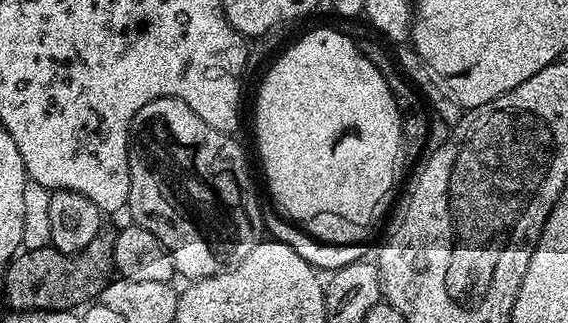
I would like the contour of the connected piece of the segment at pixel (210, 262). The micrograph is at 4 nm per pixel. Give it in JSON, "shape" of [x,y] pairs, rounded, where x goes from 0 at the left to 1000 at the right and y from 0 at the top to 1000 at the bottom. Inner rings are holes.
{"shape":[[[305,297],[257,316],[232,368],[232,406],[225,412],[229,601],[222,656],[232,666],[238,690],[264,712],[264,724],[285,749],[312,845],[319,858],[324,851],[331,873],[405,836],[454,752],[451,715],[458,718],[461,706],[461,619],[451,610],[430,471],[408,430],[403,412],[363,390],[327,316]]]}

